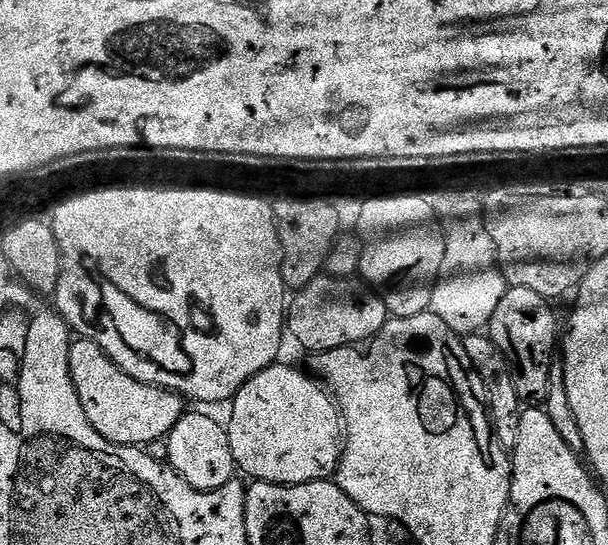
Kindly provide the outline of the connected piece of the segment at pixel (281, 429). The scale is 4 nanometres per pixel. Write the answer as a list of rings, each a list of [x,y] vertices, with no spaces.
[[[283,364],[253,375],[230,402],[231,418],[225,421],[225,428],[238,472],[274,485],[304,485],[334,478],[345,440],[339,406],[314,376],[306,377],[301,370]]]

